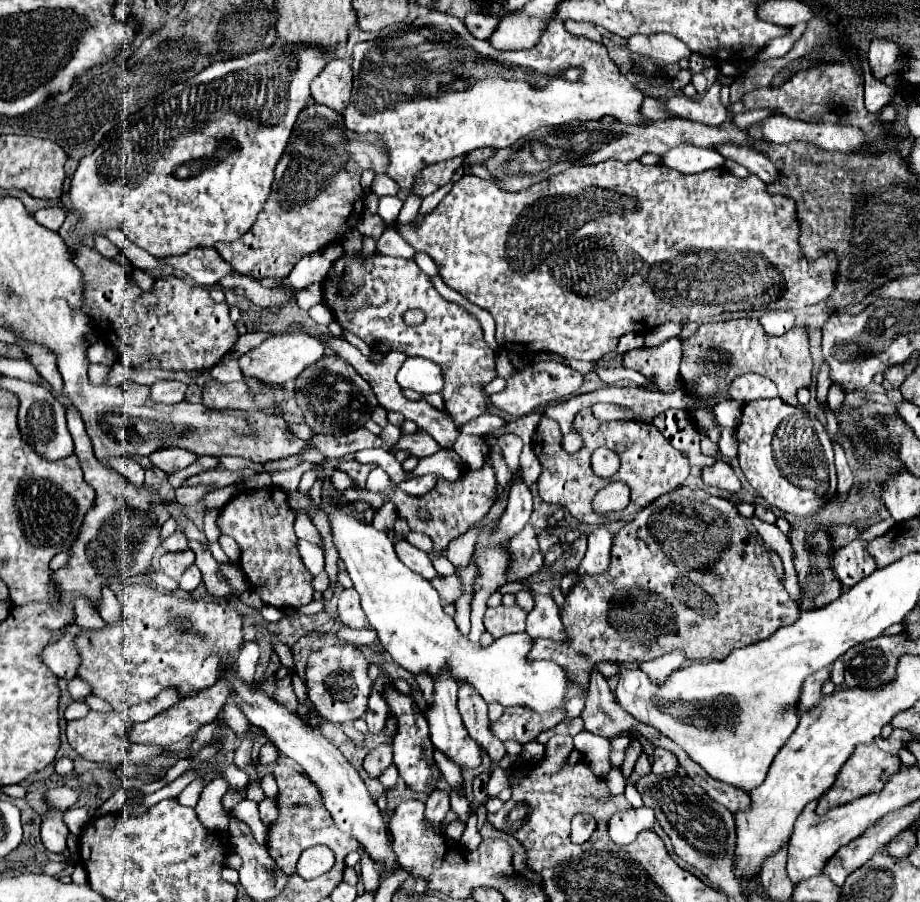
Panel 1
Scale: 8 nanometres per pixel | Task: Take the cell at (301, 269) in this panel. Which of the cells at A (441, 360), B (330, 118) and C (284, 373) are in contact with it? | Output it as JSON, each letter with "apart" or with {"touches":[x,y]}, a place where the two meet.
{"A":{"touches":[330,267]},"B":{"touches":[307,255]},"C":"apart"}

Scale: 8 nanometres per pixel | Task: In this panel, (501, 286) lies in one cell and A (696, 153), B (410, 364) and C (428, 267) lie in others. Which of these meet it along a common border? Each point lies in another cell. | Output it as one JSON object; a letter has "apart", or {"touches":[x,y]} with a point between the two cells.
{"A":{"touches":[690,173]},"B":"apart","C":{"touches":[432,260]}}

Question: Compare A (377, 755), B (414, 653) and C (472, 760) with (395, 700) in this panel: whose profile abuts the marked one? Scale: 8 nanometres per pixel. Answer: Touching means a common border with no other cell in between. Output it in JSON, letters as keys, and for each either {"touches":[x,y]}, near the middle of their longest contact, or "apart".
{"A":{"touches":[392,754]},"B":"apart","C":{"touches":[429,730]}}

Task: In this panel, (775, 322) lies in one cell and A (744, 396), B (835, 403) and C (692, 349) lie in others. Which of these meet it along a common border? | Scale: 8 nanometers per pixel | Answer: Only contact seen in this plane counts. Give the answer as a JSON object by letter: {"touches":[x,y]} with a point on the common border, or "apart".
{"A":"apart","B":"apart","C":{"touches":[772,334]}}

